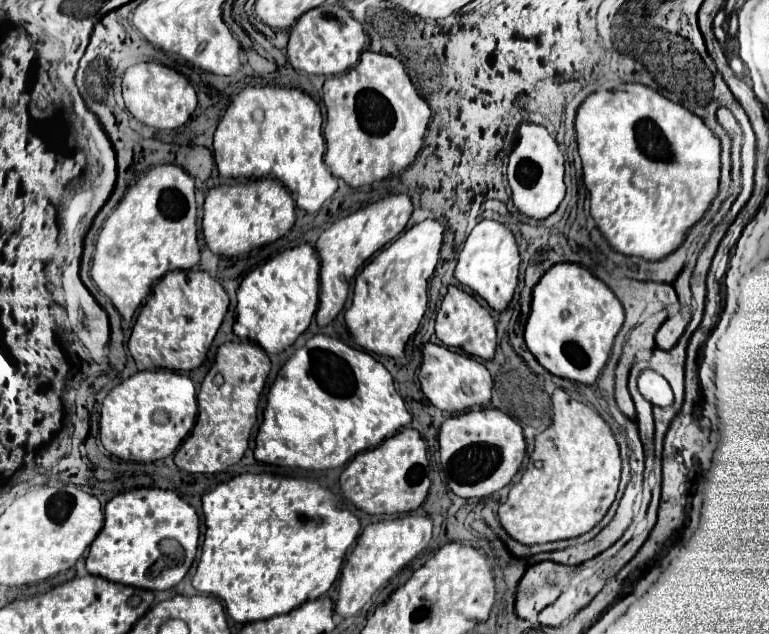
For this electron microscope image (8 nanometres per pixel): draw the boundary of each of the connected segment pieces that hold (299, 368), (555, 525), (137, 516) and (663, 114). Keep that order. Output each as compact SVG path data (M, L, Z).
M318 334L292 354L270 386L254 458L284 468L340 468L356 454L380 446L410 420L382 362L338 338Z
M556 390L552 394L554 418L552 424L536 434L534 452L530 454L532 462L540 462L542 466L528 464L518 484L512 486L506 502L498 508L498 520L502 528L520 544L534 546L546 542L558 542L576 538L588 530L592 530L608 512L610 504L614 502L618 482L620 482L620 452L618 442L612 436L610 426L594 412L588 404L572 400L564 390Z
M158 488L122 492L104 510L104 528L86 558L88 574L150 592L170 590L186 576L196 558L200 522L196 510L176 492Z
M620 84L612 90L596 90L594 94L590 94L578 108L576 134L578 134L578 154L582 160L584 184L586 184L586 190L590 192L590 214L592 214L598 230L602 232L602 236L608 240L608 244L620 254L654 260L654 262L664 260L676 248L680 248L680 244L686 240L690 228L704 216L704 212L708 210L708 206L712 204L712 200L716 198L718 188L720 188L720 140L716 138L716 134L690 110L686 110L684 106L680 106L676 102L670 102L668 98L660 96L658 92L654 92L652 88L646 88L642 84Z

